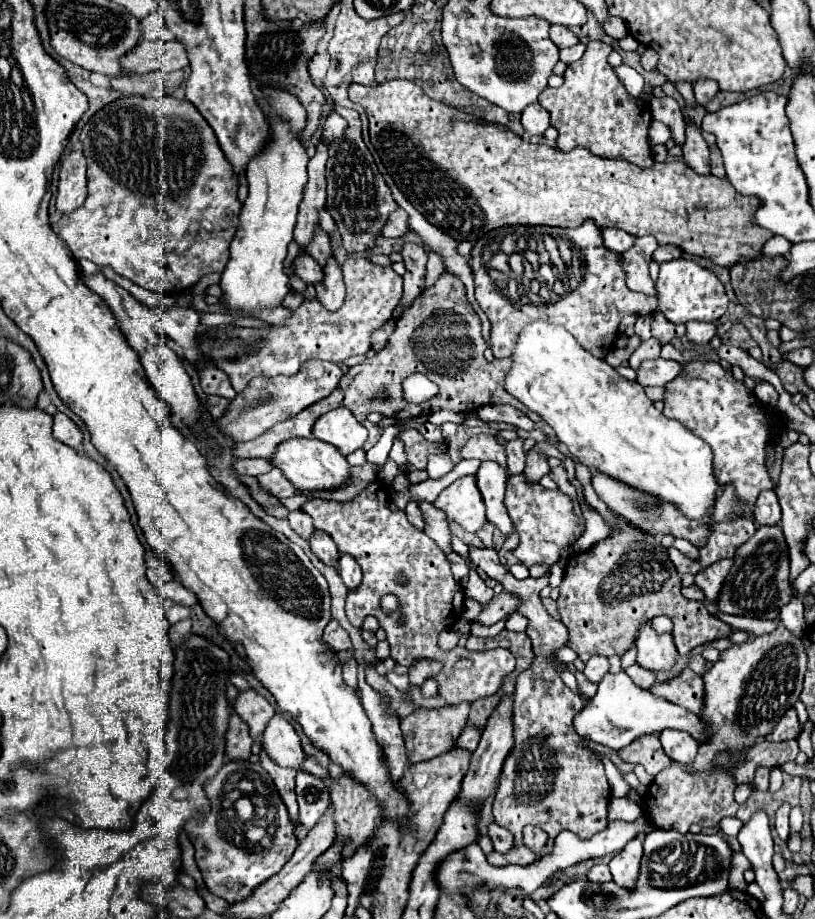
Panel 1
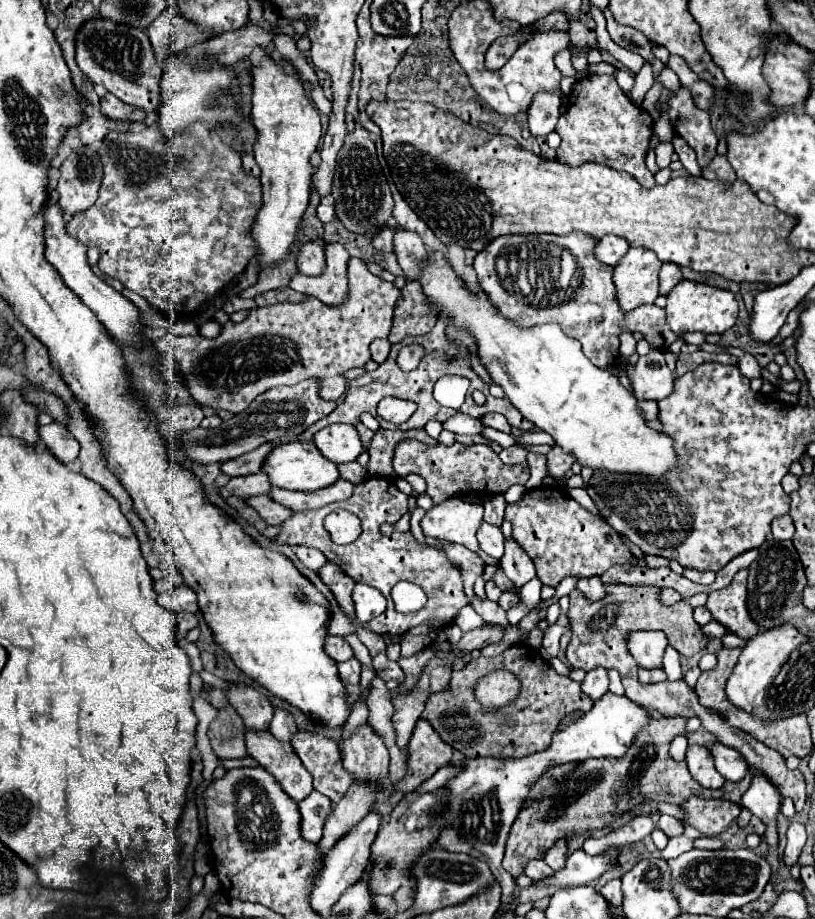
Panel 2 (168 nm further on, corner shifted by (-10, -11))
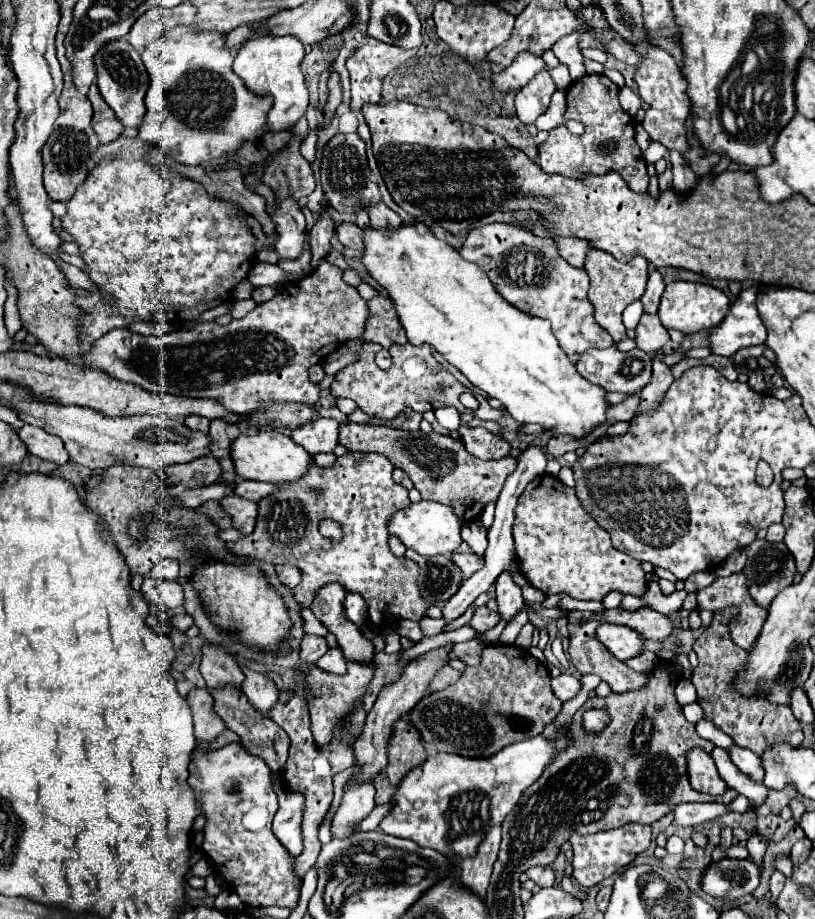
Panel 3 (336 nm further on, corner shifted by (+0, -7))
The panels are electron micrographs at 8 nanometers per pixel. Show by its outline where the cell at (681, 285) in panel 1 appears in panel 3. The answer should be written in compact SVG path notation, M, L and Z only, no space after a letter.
M674 281L674 283L668 283L662 293L658 317L666 329L676 329L688 335L688 333L698 333L704 329L718 327L726 317L728 307L730 307L730 299L726 297L726 293L722 293L712 285Z

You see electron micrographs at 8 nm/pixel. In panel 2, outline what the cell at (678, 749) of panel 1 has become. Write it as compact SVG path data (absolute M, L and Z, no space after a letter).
M692 745L686 749L686 763L688 763L688 771L690 775L708 789L718 789L724 783L724 777L716 771L714 767L714 759L710 755L710 751L702 745Z

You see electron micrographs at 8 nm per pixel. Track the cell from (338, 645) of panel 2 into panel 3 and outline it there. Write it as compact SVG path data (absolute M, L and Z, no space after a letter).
M304 635L300 641L300 659L304 663L316 663L328 651L328 643L318 635Z

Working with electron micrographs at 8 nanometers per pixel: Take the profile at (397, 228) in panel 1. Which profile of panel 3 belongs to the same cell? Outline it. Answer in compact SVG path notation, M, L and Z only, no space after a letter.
M340 223L336 227L336 237L344 247L362 251L362 229L354 223Z

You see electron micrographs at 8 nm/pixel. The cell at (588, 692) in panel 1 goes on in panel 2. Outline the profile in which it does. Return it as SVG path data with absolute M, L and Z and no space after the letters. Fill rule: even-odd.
M518 643L508 647L498 657L478 657L472 659L464 669L452 673L450 691L432 693L428 697L422 719L430 721L432 727L464 757L512 757L520 759L532 753L544 751L552 733L566 713L588 711L594 701L580 691L580 683L570 677L558 675L550 663L530 645ZM492 669L508 669L518 673L522 679L522 693L518 699L502 709L482 709L472 695L472 687L478 677L490 673Z

